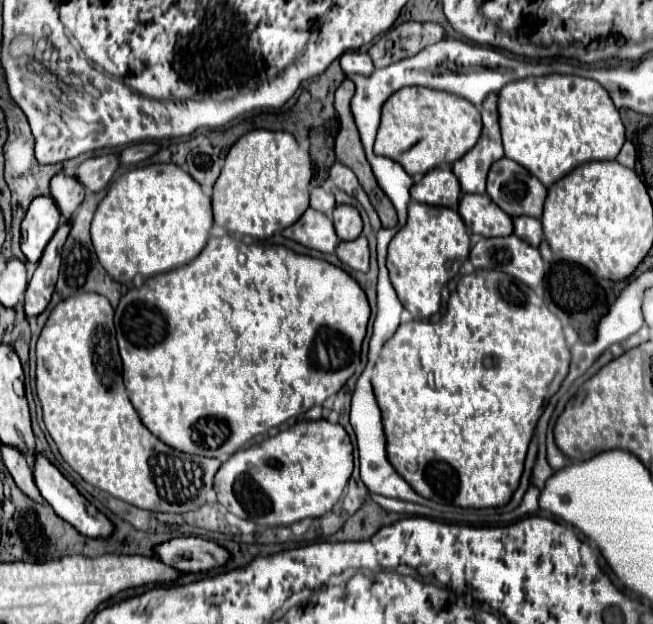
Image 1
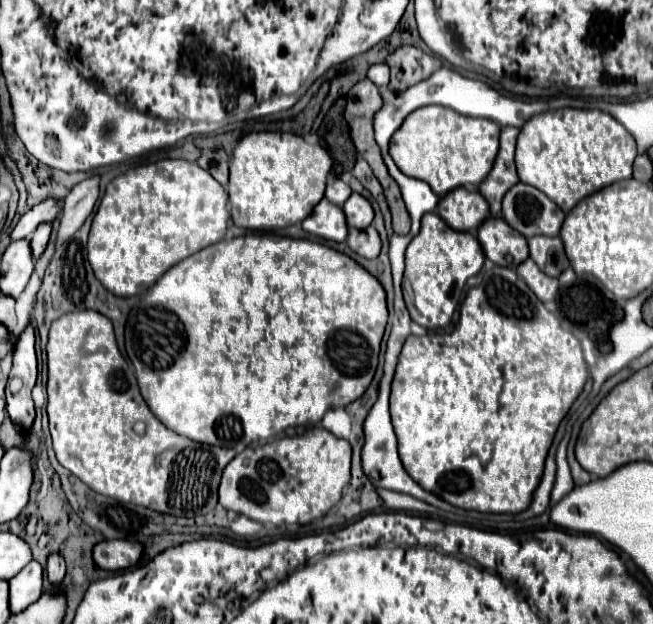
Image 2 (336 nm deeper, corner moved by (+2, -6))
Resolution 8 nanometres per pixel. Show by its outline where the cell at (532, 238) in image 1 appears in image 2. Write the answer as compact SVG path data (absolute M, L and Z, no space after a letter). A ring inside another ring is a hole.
M533 236L533 238L529 238L529 250L531 250L531 258L535 260L535 264L547 276L557 278L563 270L567 270L571 266L559 236L555 236L555 238Z

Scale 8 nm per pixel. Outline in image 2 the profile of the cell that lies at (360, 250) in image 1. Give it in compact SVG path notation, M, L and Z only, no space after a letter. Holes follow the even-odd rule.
M369 226L365 230L349 228L347 244L351 246L351 250L355 250L357 254L361 254L365 258L377 258L381 252L381 238L379 238L379 232L375 230L375 226Z

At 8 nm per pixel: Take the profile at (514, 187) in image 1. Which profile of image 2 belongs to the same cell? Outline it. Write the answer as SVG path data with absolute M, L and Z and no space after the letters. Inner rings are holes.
M519 182L503 198L503 218L525 238L531 238L537 234L557 236L565 214L541 190Z

